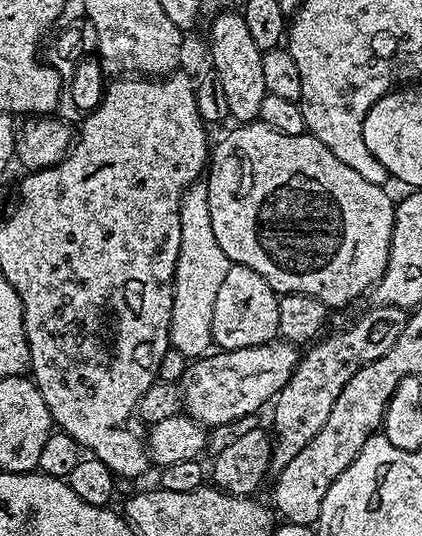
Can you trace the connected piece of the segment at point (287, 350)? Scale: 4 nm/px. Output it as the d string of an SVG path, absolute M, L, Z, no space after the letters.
M273 341L233 351L220 349L189 362L182 380L183 410L208 429L236 423L262 410L264 406L265 410L286 385L286 381L290 381L301 356L293 344Z

